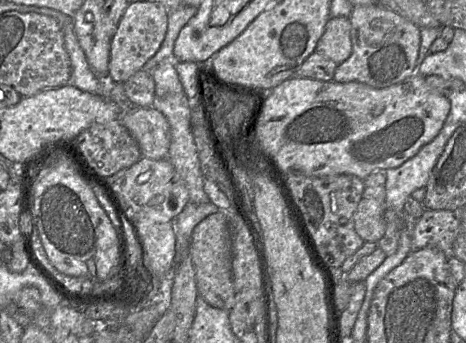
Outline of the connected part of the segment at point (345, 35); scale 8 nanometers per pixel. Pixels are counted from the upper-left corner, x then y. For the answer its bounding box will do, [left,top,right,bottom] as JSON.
[315,17,352,64]

